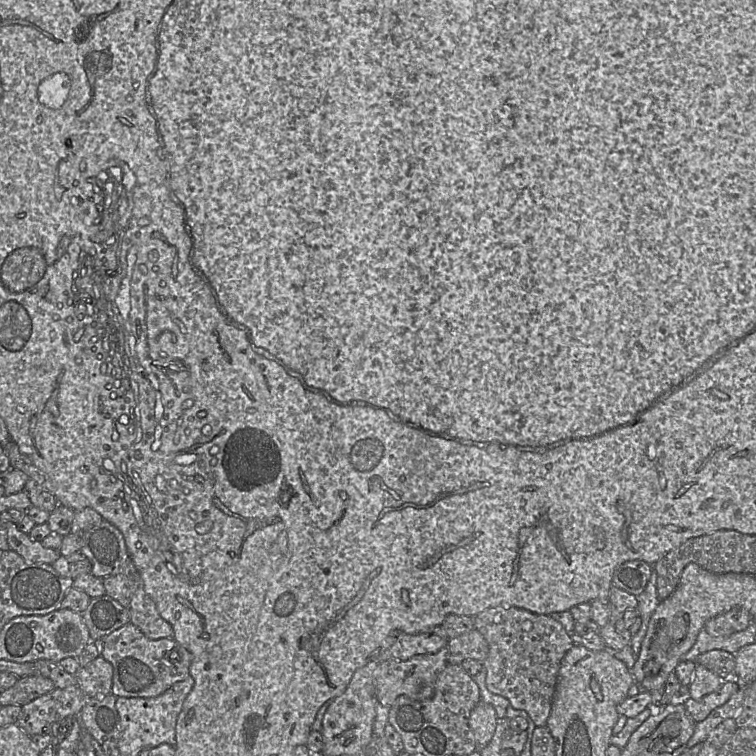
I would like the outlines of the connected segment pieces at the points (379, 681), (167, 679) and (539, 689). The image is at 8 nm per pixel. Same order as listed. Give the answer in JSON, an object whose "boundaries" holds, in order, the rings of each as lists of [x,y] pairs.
{"boundaries":[[[[446,645],[434,654],[423,654],[407,660],[389,659],[378,665],[376,671],[376,698],[379,704],[391,708],[400,696],[415,701],[425,701],[434,694],[435,683],[439,673],[448,664],[449,649]]],[[[128,623],[100,643],[100,656],[113,667],[112,694],[117,697],[156,697],[190,676],[192,654],[171,638],[152,640]]],[[[496,606],[478,613],[474,616],[474,628],[484,636],[489,645],[488,656],[483,661],[488,690],[507,698],[514,709],[525,710],[536,727],[545,726],[551,712],[561,661],[574,645],[573,636],[550,615],[511,606]]]]}

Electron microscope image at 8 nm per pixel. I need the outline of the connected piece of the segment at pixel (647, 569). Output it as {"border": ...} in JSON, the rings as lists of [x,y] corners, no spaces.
{"border":[[[630,560],[616,568],[612,585],[634,596],[640,595],[651,577],[652,566],[643,560]]]}

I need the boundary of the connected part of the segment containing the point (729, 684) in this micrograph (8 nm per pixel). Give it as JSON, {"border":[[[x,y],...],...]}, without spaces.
{"border":[[[726,679],[718,689],[705,695],[700,700],[687,698],[684,701],[685,709],[693,721],[698,723],[707,718],[712,710],[726,703],[739,688],[737,679]]]}

